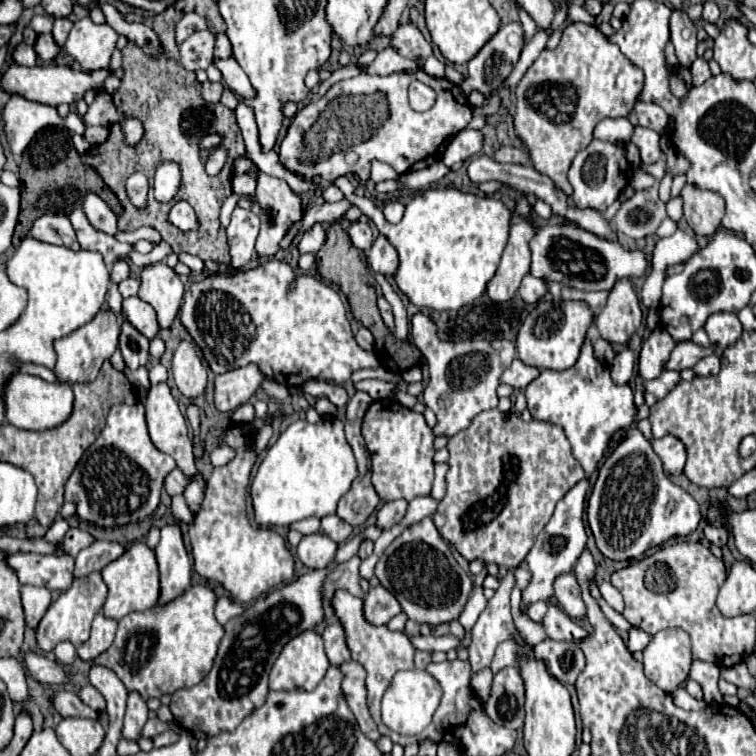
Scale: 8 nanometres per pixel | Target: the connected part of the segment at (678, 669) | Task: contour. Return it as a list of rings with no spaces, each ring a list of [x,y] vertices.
[[[681,628],[659,630],[643,650],[645,676],[669,694],[687,680],[692,661],[691,640]]]

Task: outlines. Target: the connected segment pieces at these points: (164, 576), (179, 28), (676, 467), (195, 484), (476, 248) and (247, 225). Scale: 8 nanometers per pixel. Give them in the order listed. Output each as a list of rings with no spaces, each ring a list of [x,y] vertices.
[[[167,524],[161,528],[161,540],[155,548],[161,596],[159,602],[165,604],[177,598],[191,584],[191,560],[183,544],[183,532],[179,524]]]
[[[195,12],[185,14],[185,16],[177,22],[177,26],[175,26],[175,38],[177,38],[177,44],[181,44],[185,38],[189,38],[195,30],[201,30],[201,28],[207,28],[207,24],[205,24],[203,18],[199,18]]]
[[[639,420],[637,428],[647,434],[647,440],[651,442],[653,450],[657,452],[657,456],[663,462],[663,468],[671,476],[681,476],[683,468],[685,468],[685,446],[683,446],[683,442],[679,438],[675,438],[675,436],[663,436],[659,440],[653,438],[653,434],[649,432],[649,422],[647,420],[645,422]]]
[[[193,480],[189,482],[189,486],[185,488],[185,502],[191,510],[193,516],[197,516],[197,510],[201,510],[201,502],[205,498],[205,480]]]
[[[346,176],[338,178],[334,184],[346,199],[375,222],[377,230],[399,252],[395,282],[415,306],[437,312],[459,310],[461,306],[475,302],[485,292],[509,240],[511,210],[501,200],[465,194],[455,188],[427,190],[417,194],[405,206],[401,222],[391,224],[369,198],[354,193],[355,187]]]
[[[235,208],[231,216],[231,224],[227,226],[233,268],[243,268],[251,262],[255,254],[255,240],[259,234],[259,224],[261,224],[259,216],[255,216],[251,210]]]

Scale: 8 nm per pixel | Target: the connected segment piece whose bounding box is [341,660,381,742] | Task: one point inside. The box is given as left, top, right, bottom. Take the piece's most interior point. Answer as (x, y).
(354, 684)

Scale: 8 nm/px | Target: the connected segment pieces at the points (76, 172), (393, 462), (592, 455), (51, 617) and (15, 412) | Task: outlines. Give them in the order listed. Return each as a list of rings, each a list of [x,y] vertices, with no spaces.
[[[45,128],[39,132],[27,150],[23,152],[23,162],[21,162],[21,214],[19,214],[19,224],[17,224],[17,240],[23,240],[31,228],[31,224],[41,216],[41,214],[71,214],[71,210],[81,208],[81,202],[87,192],[99,194],[107,204],[113,208],[115,214],[121,214],[123,206],[117,202],[117,196],[105,186],[101,176],[87,164],[83,164],[81,156],[77,154],[71,134],[65,128]]]
[[[375,400],[363,418],[363,438],[367,442],[367,450],[371,452],[371,462],[373,462],[373,486],[375,492],[379,494],[381,500],[389,502],[389,500],[413,500],[415,496],[429,496],[429,490],[433,486],[433,440],[435,434],[433,430],[427,426],[425,416],[417,414],[415,410],[409,410],[405,406],[401,406],[397,400]]]
[[[585,338],[581,356],[575,366],[561,372],[541,370],[539,378],[535,378],[525,388],[525,396],[533,420],[551,422],[565,430],[571,442],[573,456],[581,462],[585,474],[591,474],[599,468],[615,436],[629,430],[637,418],[637,406],[633,402],[631,386],[617,386],[611,380],[609,368],[601,364],[593,354],[591,338]]]
[[[93,572],[93,574],[87,574],[87,576],[75,578],[71,588],[65,590],[49,606],[47,614],[39,622],[39,628],[37,628],[37,644],[39,644],[39,648],[43,652],[51,652],[55,648],[55,644],[63,642],[63,640],[71,642],[75,648],[81,646],[83,642],[87,642],[91,622],[93,622],[95,614],[101,612],[101,608],[105,604],[105,598],[107,598],[107,586],[105,586],[105,580],[101,578],[101,572]]]
[[[13,372],[3,388],[5,420],[21,430],[49,430],[63,424],[73,410],[73,392],[67,384],[49,384],[37,376]]]

